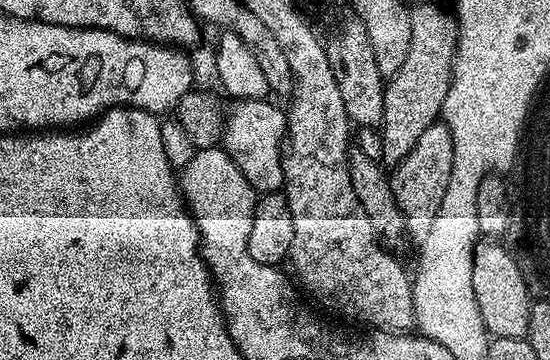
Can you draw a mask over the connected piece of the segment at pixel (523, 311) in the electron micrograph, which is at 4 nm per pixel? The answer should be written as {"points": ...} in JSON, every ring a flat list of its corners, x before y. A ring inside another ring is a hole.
{"points":[[492,238,485,241,485,244,484,241,477,243,472,255,472,289,484,328,492,338,527,337,534,300,523,280,518,262,503,243]]}

